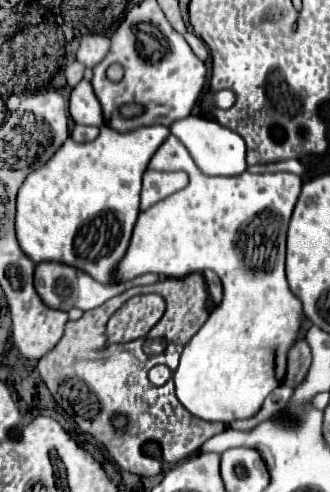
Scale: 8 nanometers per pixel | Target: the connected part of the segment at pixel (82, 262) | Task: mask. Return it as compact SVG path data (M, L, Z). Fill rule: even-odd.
M100 126L100 136L92 142L74 142L68 138L60 150L40 168L36 168L22 184L16 200L16 236L20 248L36 264L62 262L86 270L92 278L104 284L116 284L112 270L128 248L132 226L138 218L142 176L150 158L170 134L166 126L140 126L130 132L118 132Z

